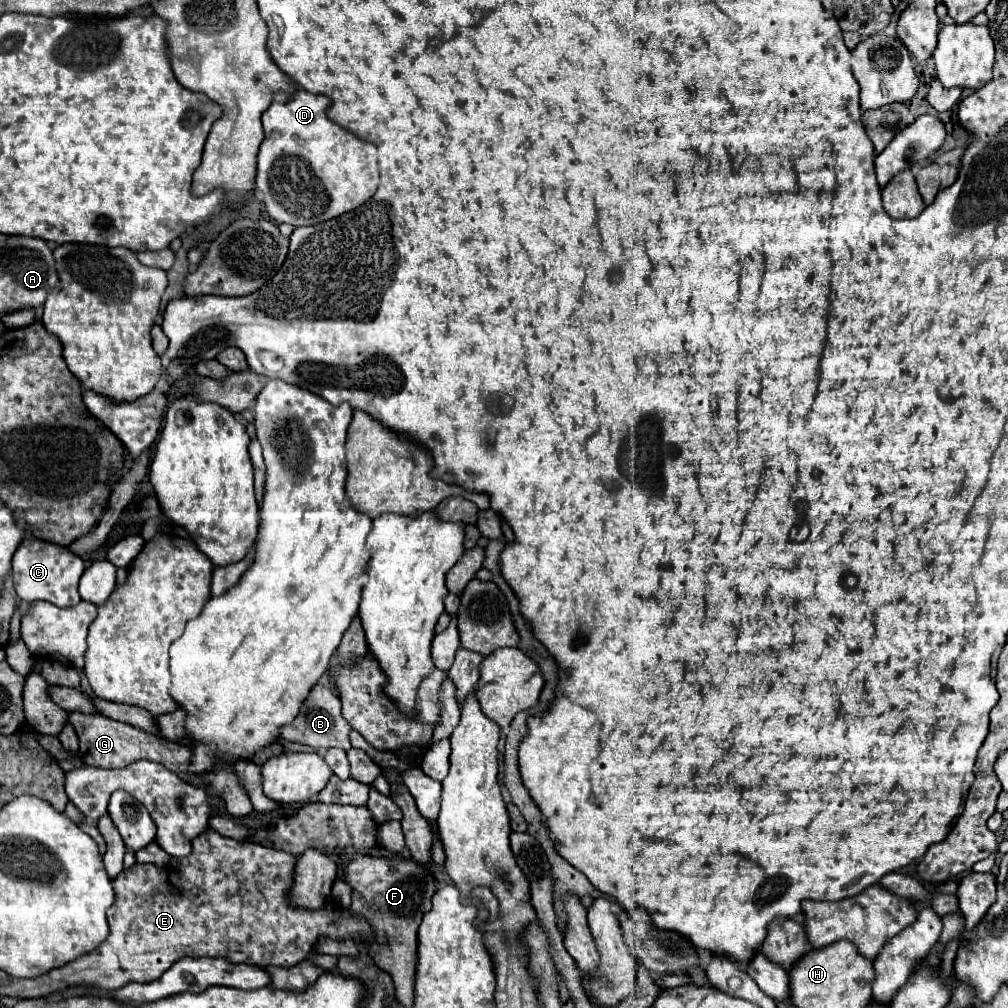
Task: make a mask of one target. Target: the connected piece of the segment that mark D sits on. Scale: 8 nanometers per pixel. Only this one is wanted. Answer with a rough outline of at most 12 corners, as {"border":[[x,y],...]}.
{"border":[[298,88],[262,114],[256,188],[276,224],[378,189],[378,148]]}

